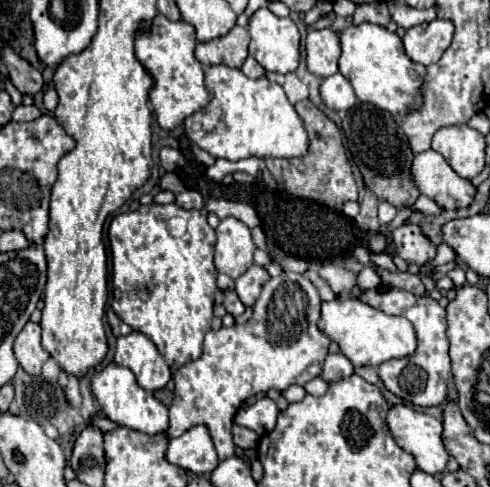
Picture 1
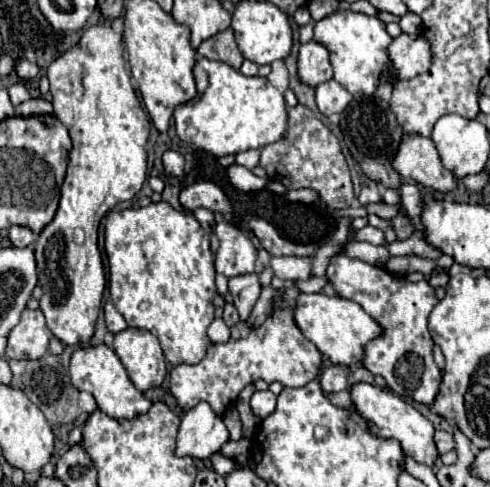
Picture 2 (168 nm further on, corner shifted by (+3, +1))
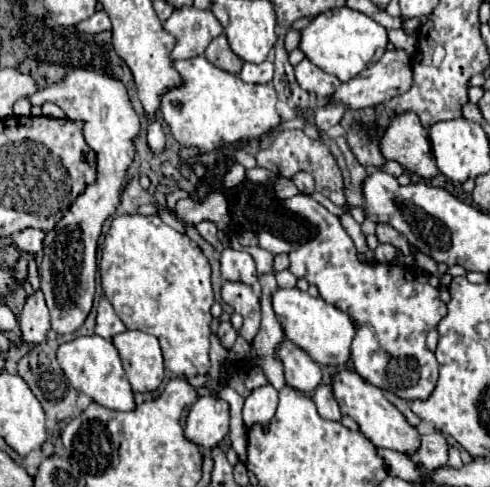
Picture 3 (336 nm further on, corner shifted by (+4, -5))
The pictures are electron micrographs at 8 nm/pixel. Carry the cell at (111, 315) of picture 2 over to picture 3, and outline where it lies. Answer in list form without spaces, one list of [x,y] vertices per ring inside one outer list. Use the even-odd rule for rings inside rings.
[[[102,296],[100,304],[98,304],[98,318],[96,318],[96,334],[112,340],[116,334],[126,332],[126,326],[122,324],[122,320],[116,316],[112,304]]]

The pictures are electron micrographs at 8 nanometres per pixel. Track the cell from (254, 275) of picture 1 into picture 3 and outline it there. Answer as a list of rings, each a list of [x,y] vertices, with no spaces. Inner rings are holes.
[[[224,282],[222,284],[222,298],[226,304],[230,304],[236,312],[242,314],[244,324],[240,328],[240,336],[252,342],[260,328],[260,302],[254,290],[248,284],[240,282]]]

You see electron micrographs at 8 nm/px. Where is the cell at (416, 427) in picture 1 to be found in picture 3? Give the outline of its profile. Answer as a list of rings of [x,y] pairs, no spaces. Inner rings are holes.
[[[338,372],[334,378],[332,378],[332,388],[334,388],[334,394],[336,394],[336,400],[340,404],[340,410],[348,416],[352,416],[358,426],[360,426],[360,432],[370,440],[374,442],[378,448],[390,448],[390,450],[396,450],[396,452],[402,452],[402,454],[408,454],[408,452],[416,452],[416,448],[420,448],[420,432],[416,430],[416,426],[412,426],[404,414],[394,406],[390,404],[382,390],[368,384],[364,378],[360,378],[356,372]]]

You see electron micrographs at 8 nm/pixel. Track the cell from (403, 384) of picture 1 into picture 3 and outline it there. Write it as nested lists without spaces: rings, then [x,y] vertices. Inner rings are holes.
[[[298,194],[286,200],[284,206],[304,216],[320,230],[314,240],[290,252],[290,270],[294,276],[316,284],[320,296],[328,304],[346,310],[356,320],[358,330],[352,342],[356,372],[366,382],[390,390],[408,402],[426,400],[438,380],[438,364],[434,354],[426,348],[426,334],[436,328],[446,314],[446,304],[440,302],[438,288],[420,284],[414,274],[402,266],[360,262],[340,218],[312,200],[312,196]]]

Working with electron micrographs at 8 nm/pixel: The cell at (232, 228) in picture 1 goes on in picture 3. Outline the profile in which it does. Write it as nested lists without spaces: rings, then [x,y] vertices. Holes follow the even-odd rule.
[[[224,248],[222,256],[220,256],[220,272],[222,272],[224,280],[232,280],[232,282],[254,284],[258,280],[254,260],[244,250]]]

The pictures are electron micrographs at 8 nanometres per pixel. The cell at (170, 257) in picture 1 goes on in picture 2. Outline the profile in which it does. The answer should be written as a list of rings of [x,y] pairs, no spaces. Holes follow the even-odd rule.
[[[167,202],[149,204],[147,208],[129,208],[111,212],[105,222],[105,252],[109,260],[109,294],[117,310],[133,328],[153,332],[163,348],[165,360],[173,366],[197,364],[205,358],[211,340],[207,328],[213,322],[215,266],[209,250],[209,232],[193,216],[185,216]]]

